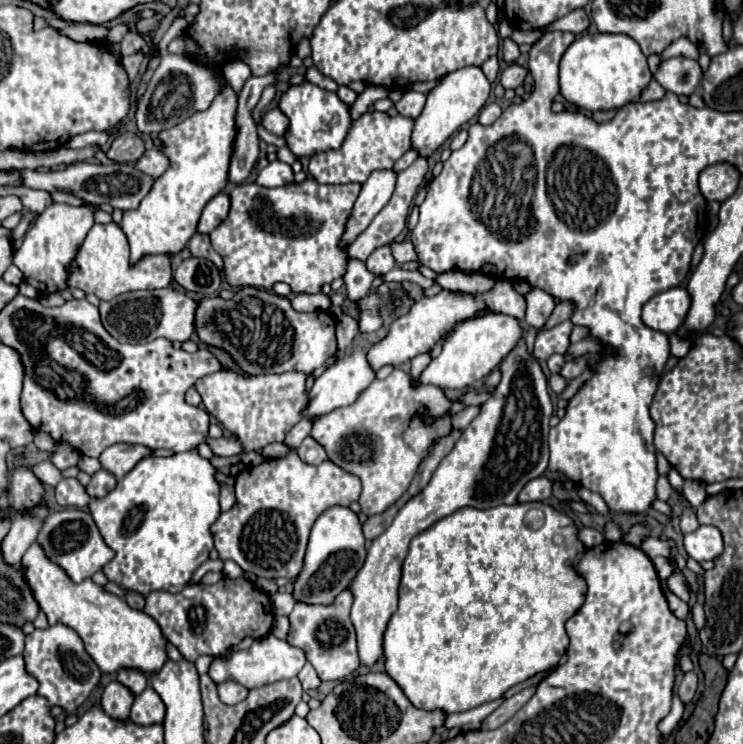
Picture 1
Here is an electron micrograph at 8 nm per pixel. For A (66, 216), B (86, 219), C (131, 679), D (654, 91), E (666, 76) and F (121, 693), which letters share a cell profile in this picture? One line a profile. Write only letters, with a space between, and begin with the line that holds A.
A B
C
D
E
F

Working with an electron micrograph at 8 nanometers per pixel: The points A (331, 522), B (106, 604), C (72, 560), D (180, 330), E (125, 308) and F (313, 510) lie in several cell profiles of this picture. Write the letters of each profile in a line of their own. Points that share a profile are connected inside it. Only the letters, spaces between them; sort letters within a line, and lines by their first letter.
A
B
C
D E
F

